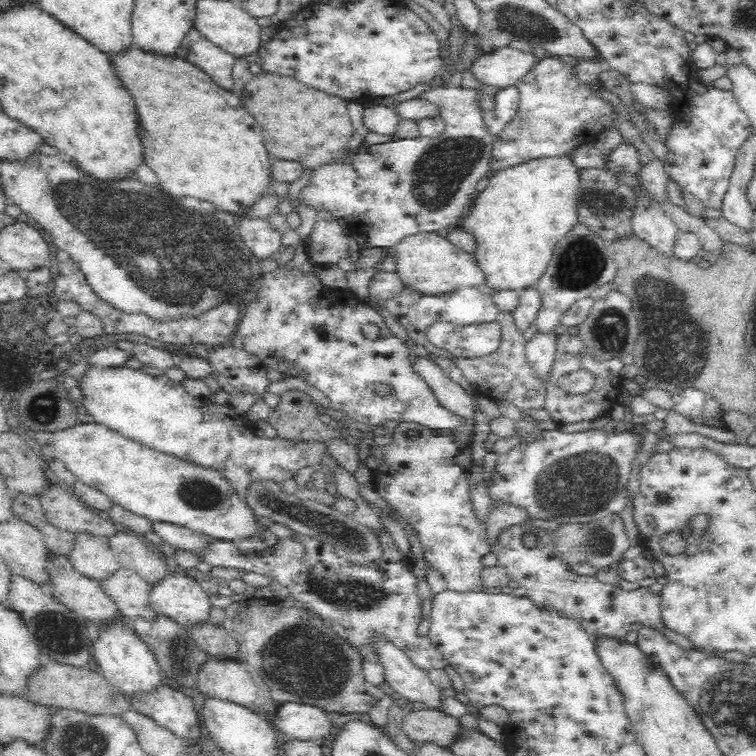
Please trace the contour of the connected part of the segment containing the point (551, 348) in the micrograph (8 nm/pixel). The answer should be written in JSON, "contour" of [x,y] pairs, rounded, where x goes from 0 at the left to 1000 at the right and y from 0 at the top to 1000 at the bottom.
{"contour":[[[702,438],[696,451],[696,475],[720,500],[730,484],[737,459],[737,443],[733,439]]]}

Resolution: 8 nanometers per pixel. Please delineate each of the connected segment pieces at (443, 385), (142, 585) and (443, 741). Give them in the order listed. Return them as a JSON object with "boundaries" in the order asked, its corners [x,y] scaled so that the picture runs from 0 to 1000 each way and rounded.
{"boundaries":[[[[544,464],[541,471],[545,487],[561,501],[579,533],[599,548],[610,550],[611,556],[627,554],[631,538],[616,516],[597,503],[574,478],[558,471],[550,471]]],[[[159,750],[151,759],[131,769],[138,786],[142,786],[156,807],[171,820],[180,816],[200,819],[206,810],[197,800],[200,772],[183,757]]],[[[581,937],[544,939],[534,946],[530,966],[534,974],[556,983],[594,987],[610,967],[608,954]]]]}

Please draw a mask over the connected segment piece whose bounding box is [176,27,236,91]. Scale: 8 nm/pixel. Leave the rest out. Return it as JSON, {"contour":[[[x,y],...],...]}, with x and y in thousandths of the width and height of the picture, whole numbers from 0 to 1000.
{"contour":[[[254,36],[242,50],[233,74],[255,82],[274,95],[286,111],[308,120],[308,87],[312,77],[294,67],[274,53],[259,36]]]}

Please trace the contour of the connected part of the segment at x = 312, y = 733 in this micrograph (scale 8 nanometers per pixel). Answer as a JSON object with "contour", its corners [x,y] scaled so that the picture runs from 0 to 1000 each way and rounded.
{"contour":[[[374,929],[366,935],[364,966],[392,979],[418,979],[431,971],[442,971],[439,963],[444,955],[437,952],[437,944],[429,938],[396,929]]]}

